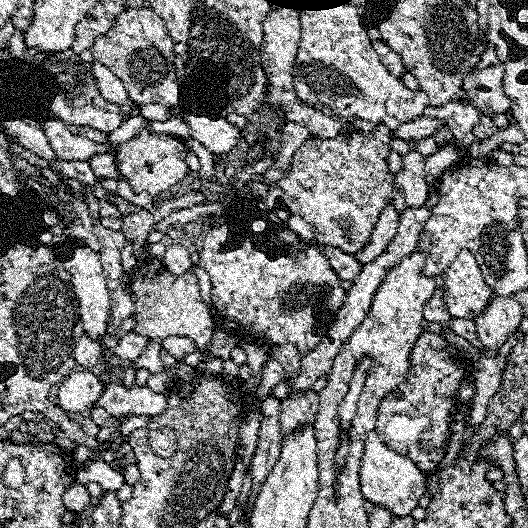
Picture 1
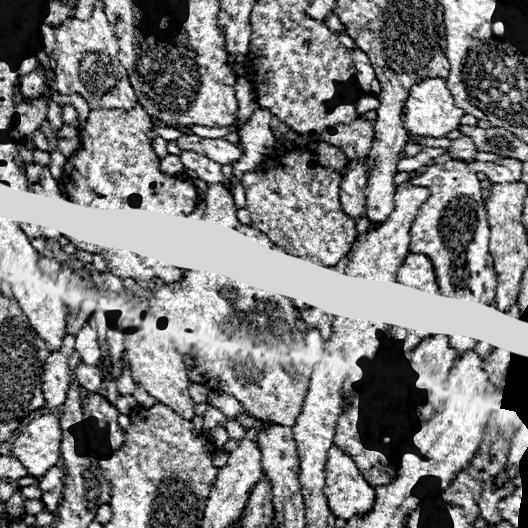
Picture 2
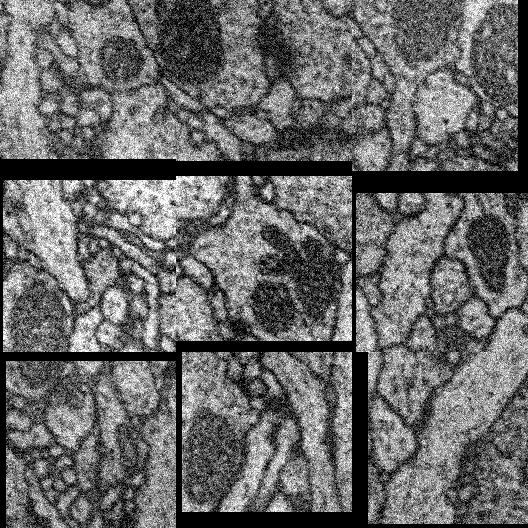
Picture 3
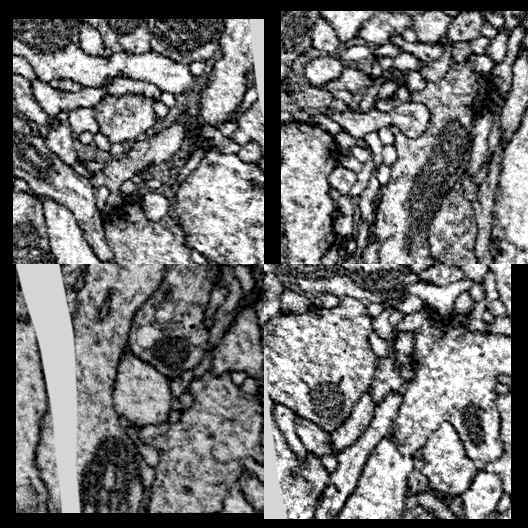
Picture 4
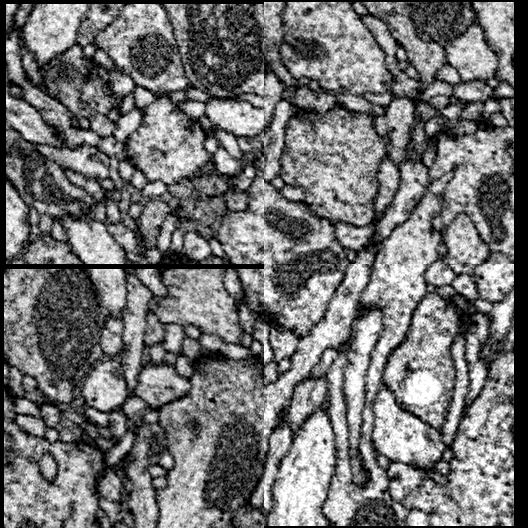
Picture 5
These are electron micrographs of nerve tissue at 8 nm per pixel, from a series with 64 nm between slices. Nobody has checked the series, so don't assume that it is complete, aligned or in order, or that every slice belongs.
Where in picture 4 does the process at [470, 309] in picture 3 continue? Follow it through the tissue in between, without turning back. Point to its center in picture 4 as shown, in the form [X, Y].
[482, 498]

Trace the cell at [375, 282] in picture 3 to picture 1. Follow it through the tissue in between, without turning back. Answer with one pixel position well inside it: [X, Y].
[347, 267]

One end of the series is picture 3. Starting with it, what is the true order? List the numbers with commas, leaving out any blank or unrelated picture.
3, 2, 5, 1, 4

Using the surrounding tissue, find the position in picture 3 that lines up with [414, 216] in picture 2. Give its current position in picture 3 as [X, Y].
[446, 227]

